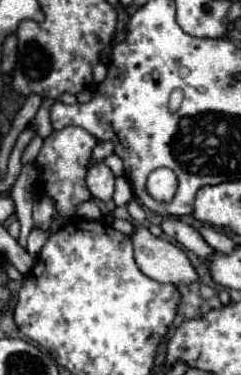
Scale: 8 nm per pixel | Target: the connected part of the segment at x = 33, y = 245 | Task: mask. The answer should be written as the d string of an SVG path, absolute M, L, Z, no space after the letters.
M32 230L28 236L28 252L32 256L36 256L40 252L40 248L44 246L44 242L46 242L46 234L40 230Z

